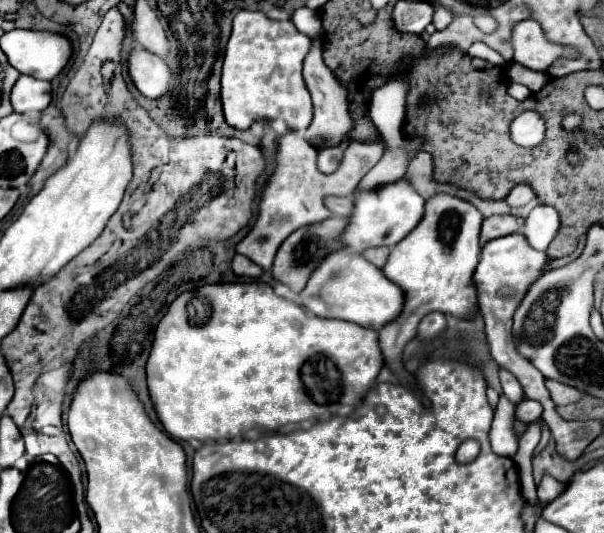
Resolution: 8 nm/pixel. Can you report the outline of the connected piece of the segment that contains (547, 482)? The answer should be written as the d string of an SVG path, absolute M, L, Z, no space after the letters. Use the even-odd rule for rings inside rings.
M545 475L537 486L537 496L541 503L547 504L554 500L564 489L565 484L558 482L549 475Z

